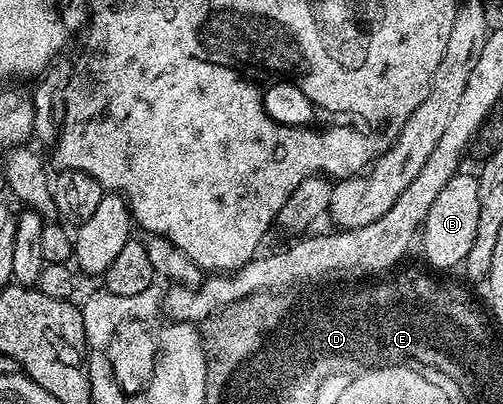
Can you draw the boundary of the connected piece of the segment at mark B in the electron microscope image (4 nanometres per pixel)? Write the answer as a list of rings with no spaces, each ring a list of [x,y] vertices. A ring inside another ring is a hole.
[[[458,171],[439,191],[435,203],[427,211],[423,228],[419,233],[419,245],[425,248],[425,257],[434,265],[432,268],[453,269],[464,262],[475,241],[476,228],[479,226],[479,187],[477,177],[466,171]]]

